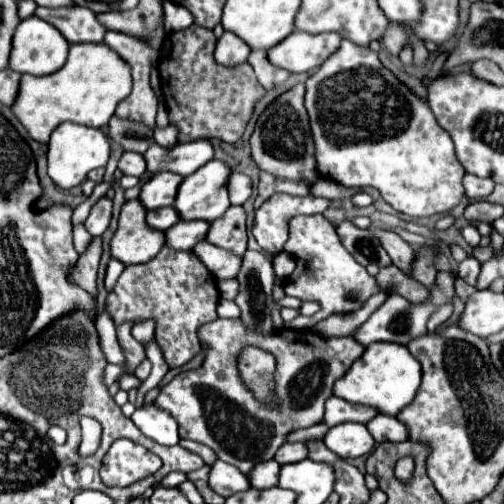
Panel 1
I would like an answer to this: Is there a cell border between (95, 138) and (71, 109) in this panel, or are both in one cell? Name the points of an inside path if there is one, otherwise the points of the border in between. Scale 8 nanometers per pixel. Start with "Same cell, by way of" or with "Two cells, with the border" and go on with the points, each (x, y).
Two cells, with the border (46, 144), (49, 142), (51, 133), (61, 123), (66, 123), (67, 121), (105, 129)

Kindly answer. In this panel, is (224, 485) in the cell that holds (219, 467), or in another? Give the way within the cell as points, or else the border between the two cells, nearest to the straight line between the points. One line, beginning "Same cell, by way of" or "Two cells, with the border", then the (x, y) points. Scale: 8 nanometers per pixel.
Same cell, by way of (222, 476)

